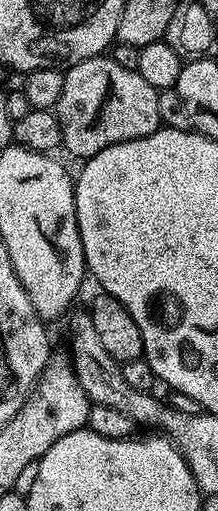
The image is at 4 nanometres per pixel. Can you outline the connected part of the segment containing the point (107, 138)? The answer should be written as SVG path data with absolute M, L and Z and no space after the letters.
M110 55L94 56L70 65L63 72L65 90L57 105L63 148L75 156L90 158L114 144L145 138L161 127L159 92L138 72L117 66Z

